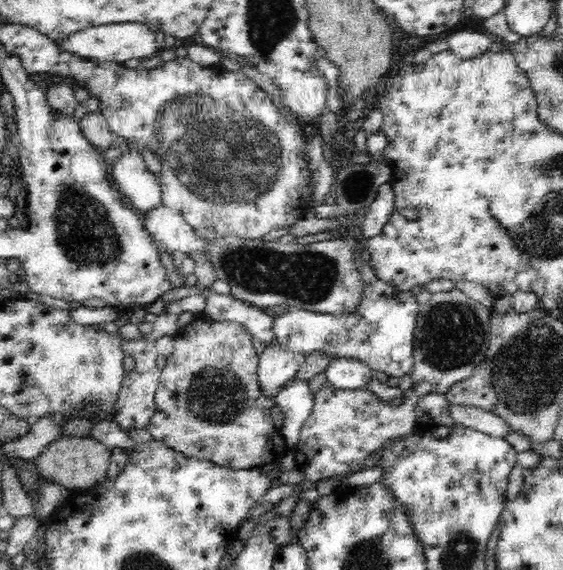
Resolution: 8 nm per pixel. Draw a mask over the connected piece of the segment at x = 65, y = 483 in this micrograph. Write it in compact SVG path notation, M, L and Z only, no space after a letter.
M62 435L55 444L49 445L39 457L34 458L33 462L39 474L47 481L57 483L71 492L82 492L99 484L108 471L110 456L110 449L98 440Z

